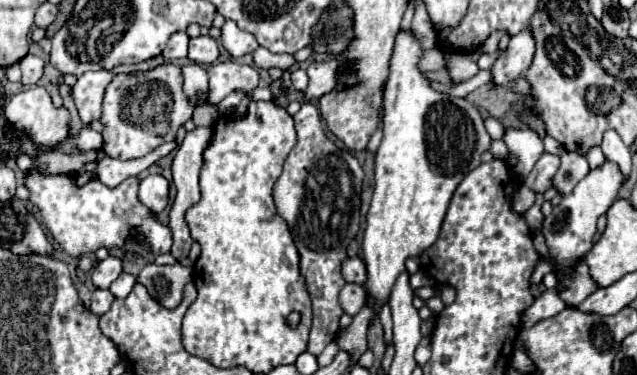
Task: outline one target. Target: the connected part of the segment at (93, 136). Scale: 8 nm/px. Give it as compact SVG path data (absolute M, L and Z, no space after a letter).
M84 127L84 129L78 133L76 143L78 143L78 147L80 147L82 151L92 151L92 149L102 149L104 139L102 139L102 133L98 133L98 131L90 129L90 127Z

